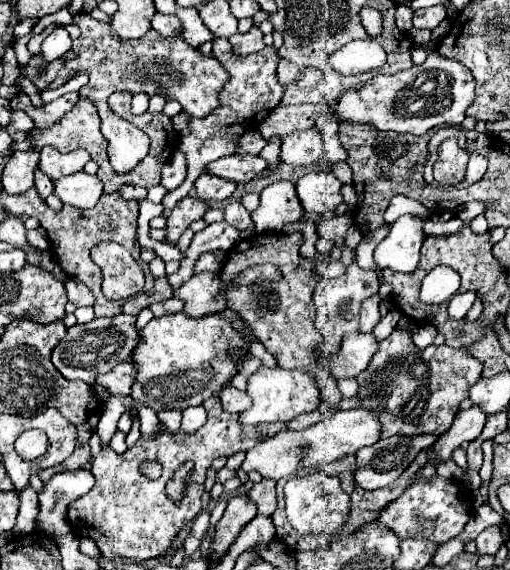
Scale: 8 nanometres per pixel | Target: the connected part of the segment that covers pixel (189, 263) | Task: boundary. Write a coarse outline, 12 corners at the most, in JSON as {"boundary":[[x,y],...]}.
{"boundary":[[227,222],[197,232],[177,274],[167,276],[177,290],[193,276],[203,252],[231,250],[237,230]]}

